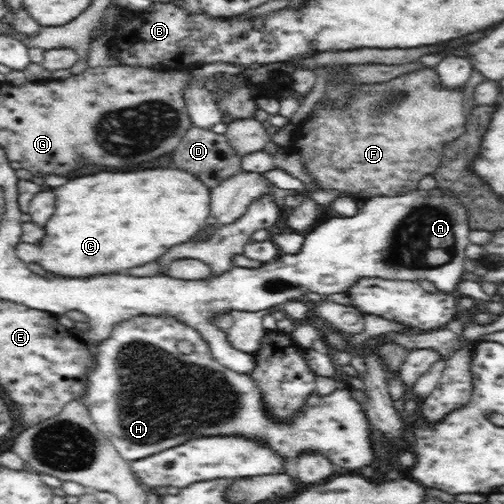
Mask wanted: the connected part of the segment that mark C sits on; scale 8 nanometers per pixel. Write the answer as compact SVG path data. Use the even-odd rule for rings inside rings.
M167 165L144 172L100 172L94 176L80 176L54 188L54 193L55 209L44 223L44 235L37 242L20 242L15 253L24 264L39 264L46 272L58 277L116 274L158 260L170 246L195 236L210 207L210 188L196 177Z

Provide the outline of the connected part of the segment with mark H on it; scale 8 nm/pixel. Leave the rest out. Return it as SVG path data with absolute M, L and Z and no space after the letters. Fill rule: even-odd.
M138 316L133 317L132 320L116 324L112 328L112 334L103 341L98 342L98 354L94 354L96 359L96 366L92 366L89 370L88 378L86 380L86 392L81 400L87 406L89 415L92 417L97 430L105 438L110 440L112 446L118 451L118 454L129 462L142 459L144 457L162 452L167 448L175 447L179 444L184 444L187 440L192 440L196 437L202 436L244 436L254 438L255 440L262 441L271 448L272 452L278 452L280 456L284 457L298 457L304 452L317 452L324 458L327 458L332 464L336 466L344 466L348 470L355 470L360 466L370 464L370 460L374 458L372 448L370 448L370 428L366 422L366 416L360 408L360 404L356 400L350 398L348 390L337 389L330 394L320 395L315 393L316 383L314 383L314 371L304 362L304 359L297 353L298 349L303 349L296 344L288 334L270 333L264 336L264 344L259 352L256 352L256 364L254 370L250 374L240 374L238 371L226 368L221 365L211 355L207 344L198 336L198 333L193 328L186 326L183 322L176 321L172 317L152 317L152 316ZM188 340L194 346L193 352L184 354L178 348L178 342Z

